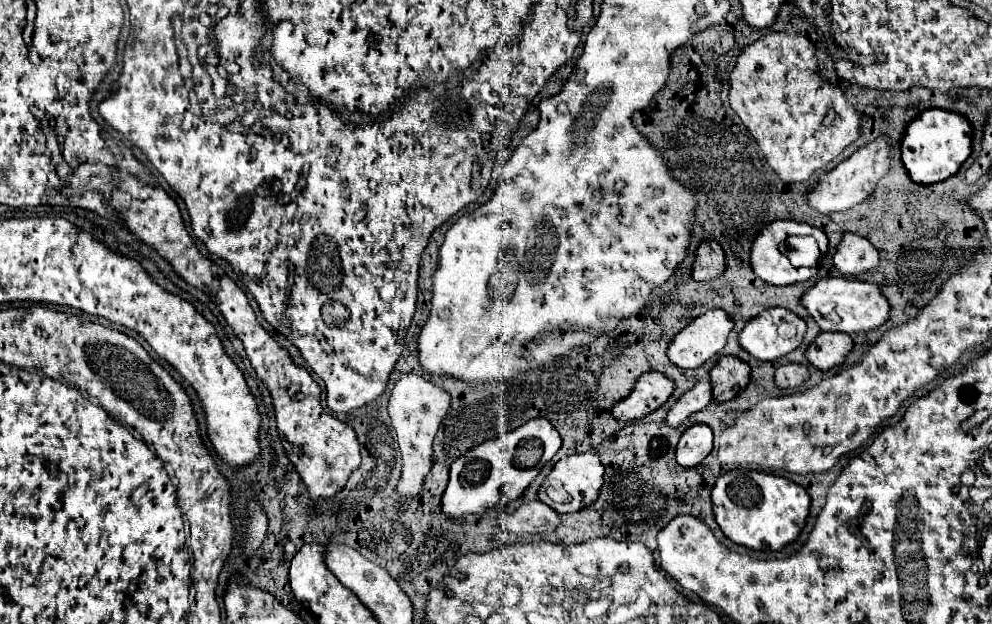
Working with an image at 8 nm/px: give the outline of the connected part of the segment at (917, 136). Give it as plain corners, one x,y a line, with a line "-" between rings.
925,110
917,116
905,130
901,142
903,164
909,170
909,176
919,184
935,184
955,176
961,164
971,156
973,146
973,126
971,122
957,112
949,110

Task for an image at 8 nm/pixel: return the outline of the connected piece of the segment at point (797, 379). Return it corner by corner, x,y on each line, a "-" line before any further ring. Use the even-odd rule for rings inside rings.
783,364
775,370
775,384
779,388
797,388
809,380
809,368
805,364

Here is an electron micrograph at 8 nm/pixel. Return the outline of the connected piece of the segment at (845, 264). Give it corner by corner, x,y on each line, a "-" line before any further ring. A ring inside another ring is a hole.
847,232
833,254
833,264
847,276
859,276
879,266
879,250
867,238

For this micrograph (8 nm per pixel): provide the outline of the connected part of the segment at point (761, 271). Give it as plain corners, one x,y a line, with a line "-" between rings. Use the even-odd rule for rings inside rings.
777,220
777,222
771,222
767,224
761,234
757,236
753,248
751,248
751,266
755,270
755,274
765,280
767,284
775,284
775,286
787,286
787,284
799,284
799,282
807,282
809,278
815,278
817,276
817,268
795,268
791,266
787,254
783,254
779,250
779,244
785,242
789,236
807,236
811,234
817,242
819,242
819,250
821,254
825,256
827,254
827,248
829,248
829,240
827,240
827,234
815,226
809,226
809,224
797,224
793,220

